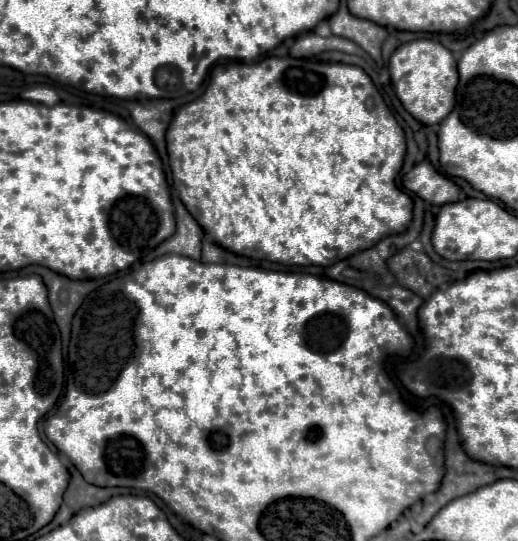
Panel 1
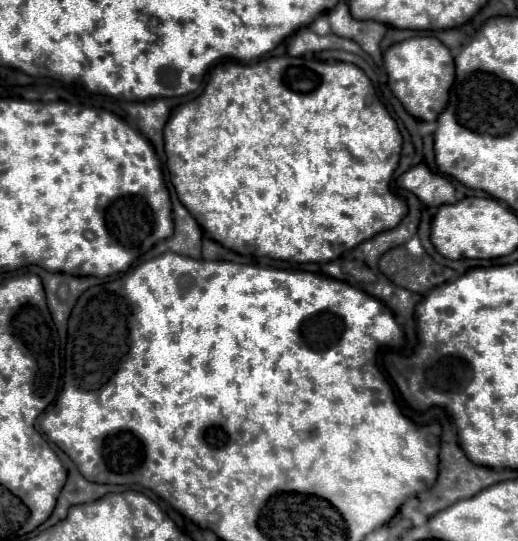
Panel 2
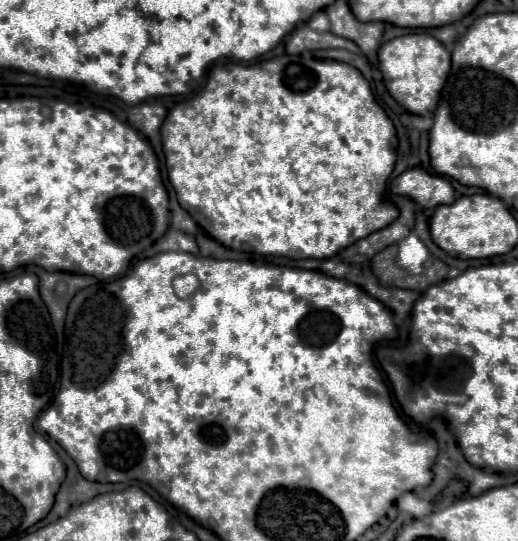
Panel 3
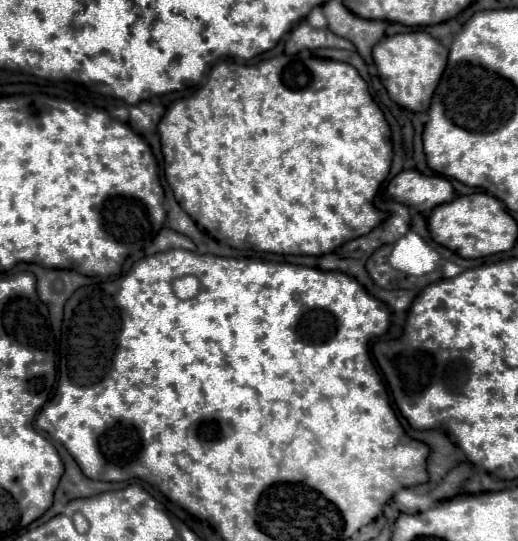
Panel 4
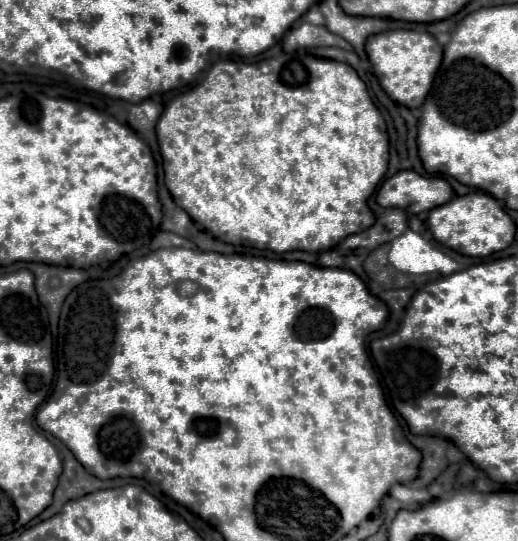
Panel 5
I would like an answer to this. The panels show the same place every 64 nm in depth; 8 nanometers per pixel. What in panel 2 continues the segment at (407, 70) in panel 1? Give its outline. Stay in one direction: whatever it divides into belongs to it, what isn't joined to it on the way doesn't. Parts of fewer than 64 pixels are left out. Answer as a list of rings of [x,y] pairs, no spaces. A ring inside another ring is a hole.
[[[414,36],[392,44],[384,52],[388,86],[402,106],[418,120],[436,120],[448,102],[448,90],[454,82],[454,58],[450,50],[434,36]]]

